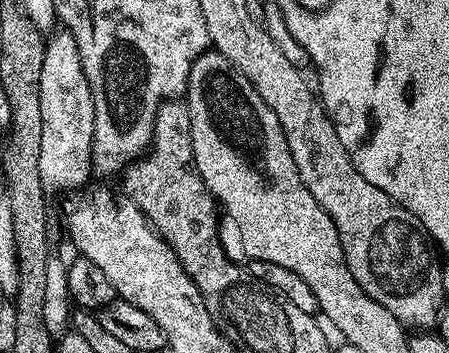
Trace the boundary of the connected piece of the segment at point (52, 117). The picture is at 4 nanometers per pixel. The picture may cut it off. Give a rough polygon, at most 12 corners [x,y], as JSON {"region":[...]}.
{"region":[[76,39],[46,41],[40,179],[92,175],[94,104]]}

